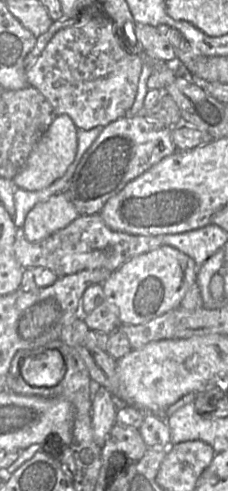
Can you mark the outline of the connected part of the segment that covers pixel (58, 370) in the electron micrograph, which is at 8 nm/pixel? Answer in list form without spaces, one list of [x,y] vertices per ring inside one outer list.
[[[46,349],[30,355],[20,363],[23,379],[34,387],[53,387],[62,379],[66,370],[62,354],[56,349]]]

